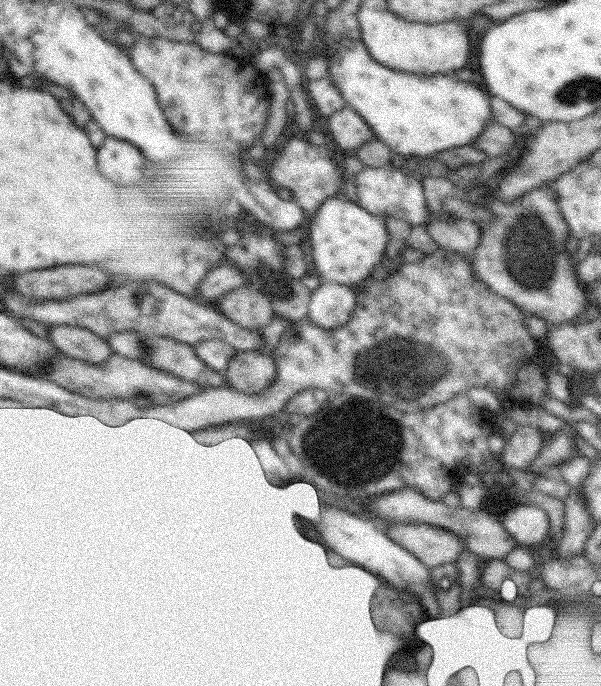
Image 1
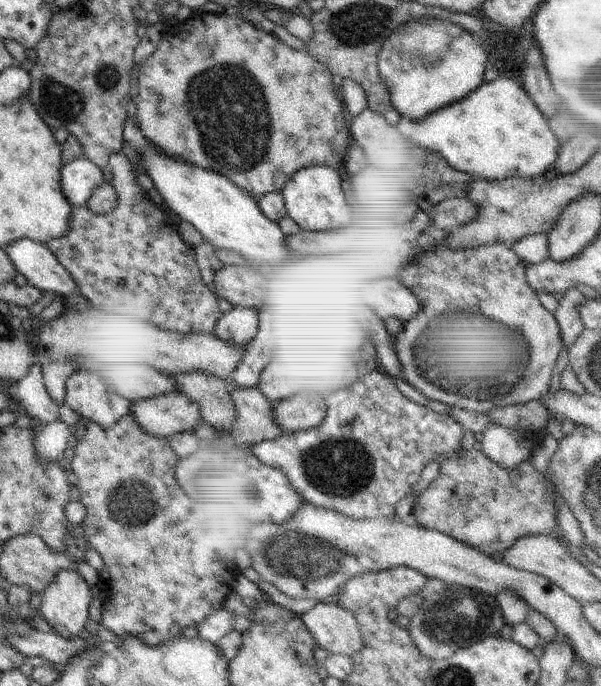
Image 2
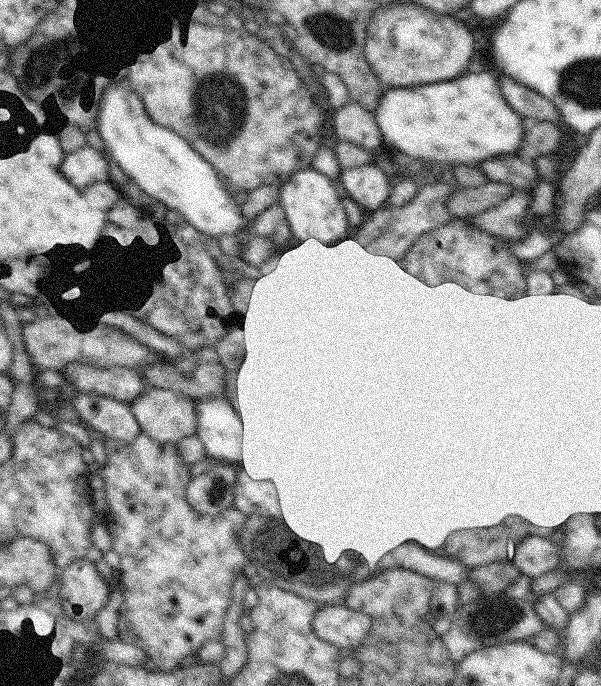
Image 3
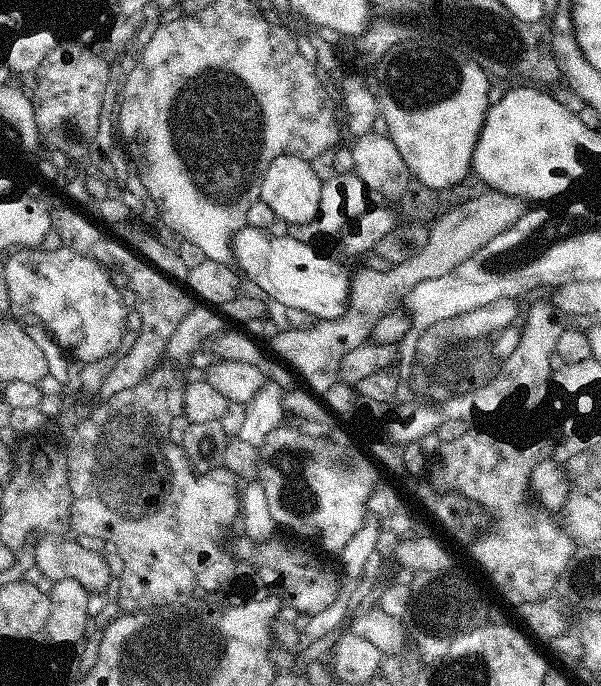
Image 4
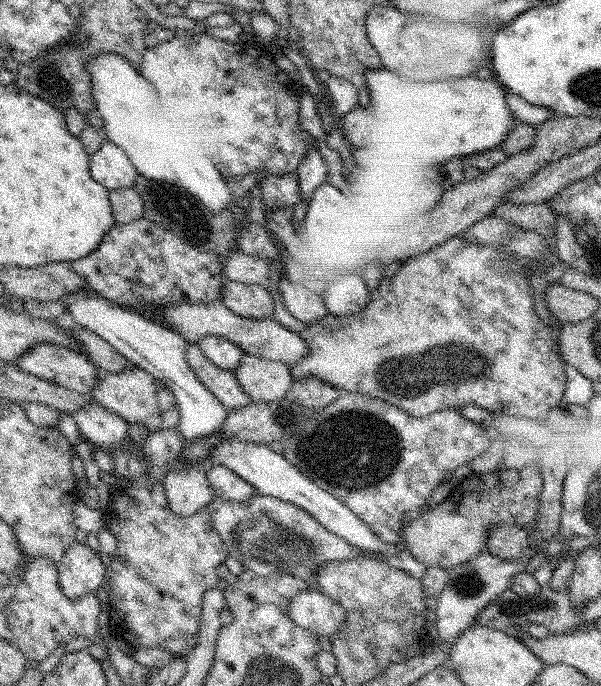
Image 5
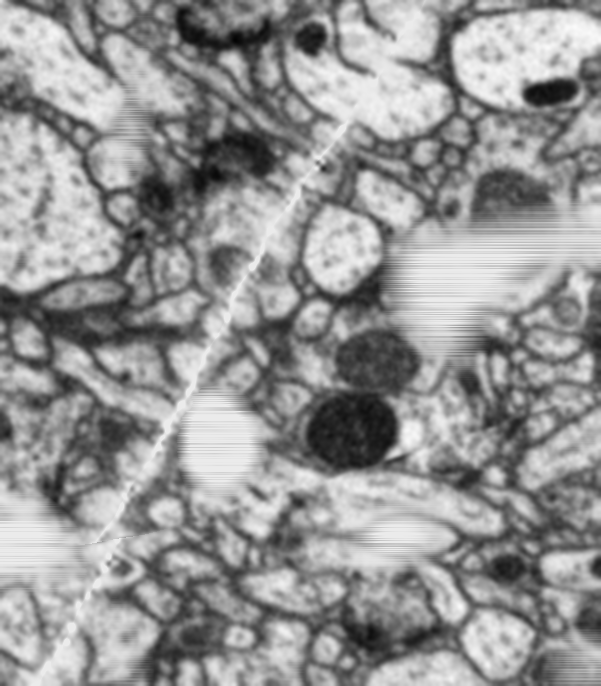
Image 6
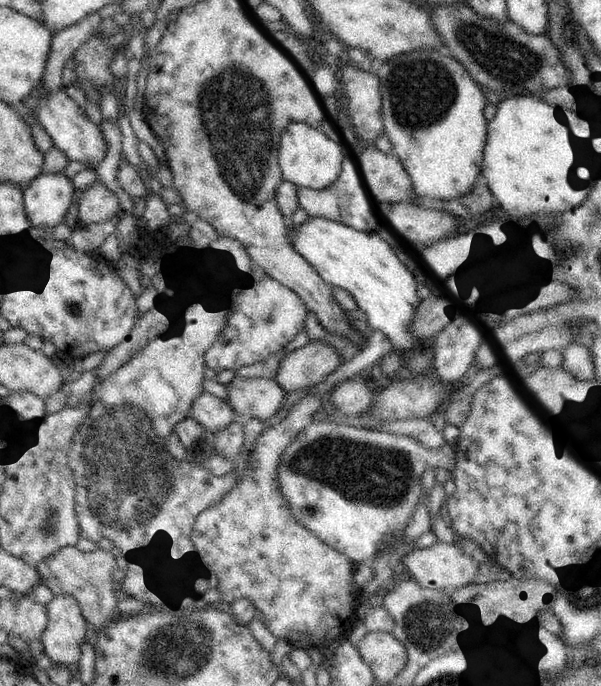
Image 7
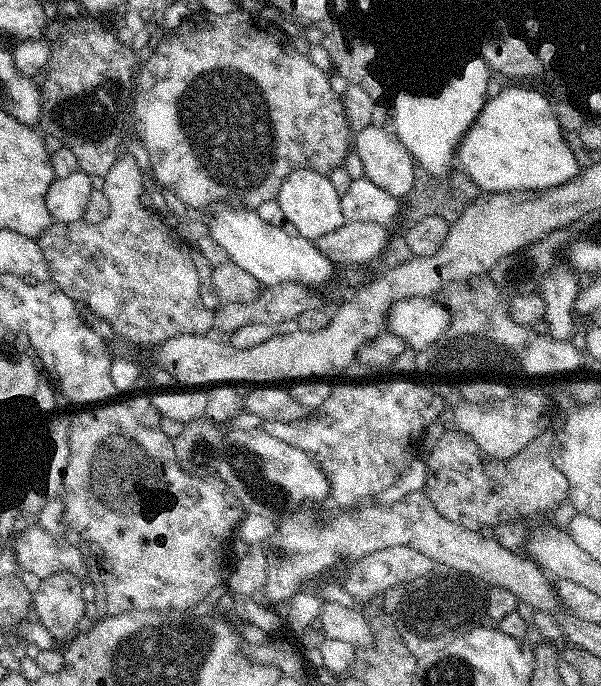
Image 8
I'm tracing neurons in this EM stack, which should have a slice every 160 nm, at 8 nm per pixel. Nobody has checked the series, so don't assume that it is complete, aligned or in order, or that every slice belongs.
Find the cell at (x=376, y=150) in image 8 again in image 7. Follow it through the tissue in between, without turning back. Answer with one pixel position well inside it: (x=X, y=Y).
(x=384, y=177)

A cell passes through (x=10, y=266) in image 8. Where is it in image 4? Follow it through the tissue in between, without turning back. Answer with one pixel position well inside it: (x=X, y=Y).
(x=13, y=219)

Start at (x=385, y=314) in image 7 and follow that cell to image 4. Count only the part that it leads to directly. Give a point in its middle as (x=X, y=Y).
(x=297, y=276)

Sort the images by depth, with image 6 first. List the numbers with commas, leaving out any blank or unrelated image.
6, 1, 5, 3, 2, 8, 4, 7

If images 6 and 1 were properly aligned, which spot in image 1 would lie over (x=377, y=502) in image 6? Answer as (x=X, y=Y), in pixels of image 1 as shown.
(x=359, y=512)

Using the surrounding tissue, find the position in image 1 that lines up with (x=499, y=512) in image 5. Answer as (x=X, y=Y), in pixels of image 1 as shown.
(x=499, y=512)

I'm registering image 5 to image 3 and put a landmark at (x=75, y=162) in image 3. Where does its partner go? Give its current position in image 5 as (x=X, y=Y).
(x=88, y=167)

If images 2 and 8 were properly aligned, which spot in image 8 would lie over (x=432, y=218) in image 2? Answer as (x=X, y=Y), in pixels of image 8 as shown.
(x=434, y=234)

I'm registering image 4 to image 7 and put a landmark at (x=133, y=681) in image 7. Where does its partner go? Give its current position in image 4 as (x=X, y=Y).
(x=137, y=677)

